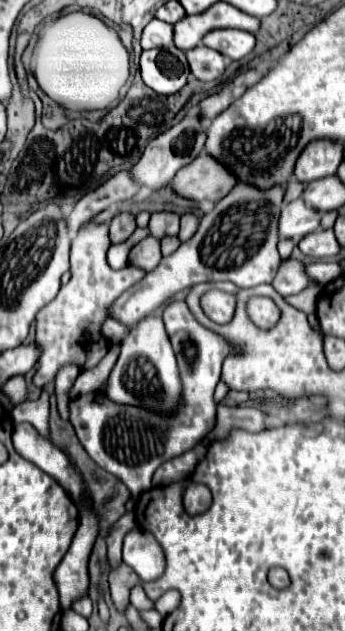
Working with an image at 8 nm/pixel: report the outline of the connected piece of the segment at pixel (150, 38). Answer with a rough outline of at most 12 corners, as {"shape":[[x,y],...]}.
{"shape":[[153,18],[141,36],[143,50],[169,46],[173,26]]}

